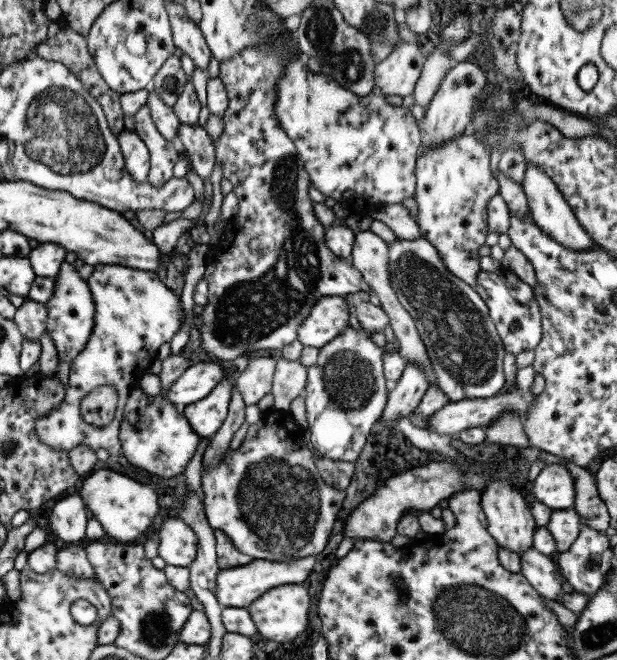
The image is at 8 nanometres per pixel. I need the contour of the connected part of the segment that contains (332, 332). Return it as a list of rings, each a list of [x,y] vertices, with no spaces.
[[[322,296],[297,327],[296,339],[303,347],[321,348],[348,326],[349,312],[343,296]]]

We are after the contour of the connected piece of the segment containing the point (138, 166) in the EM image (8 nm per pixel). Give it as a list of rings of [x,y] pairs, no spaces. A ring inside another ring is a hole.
[[[121,129],[116,136],[123,160],[125,170],[134,181],[146,182],[150,167],[148,150],[137,133],[129,129]]]

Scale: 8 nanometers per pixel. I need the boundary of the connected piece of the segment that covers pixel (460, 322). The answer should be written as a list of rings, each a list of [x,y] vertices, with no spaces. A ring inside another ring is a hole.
[[[396,238],[388,244],[387,258],[391,288],[412,316],[438,389],[453,402],[489,398],[506,389],[502,374],[505,350],[477,292],[443,266],[439,253],[424,238]]]

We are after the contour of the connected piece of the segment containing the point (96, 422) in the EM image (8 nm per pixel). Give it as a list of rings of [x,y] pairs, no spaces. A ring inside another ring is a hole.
[[[101,385],[101,388],[95,388],[95,404],[93,400],[87,396],[82,396],[79,400],[79,410],[82,420],[93,424],[93,426],[107,426],[109,422],[113,419],[116,405],[118,402],[118,394],[112,386]],[[99,390],[101,390],[101,396],[99,396]],[[99,398],[101,398],[101,404],[99,404]]]

